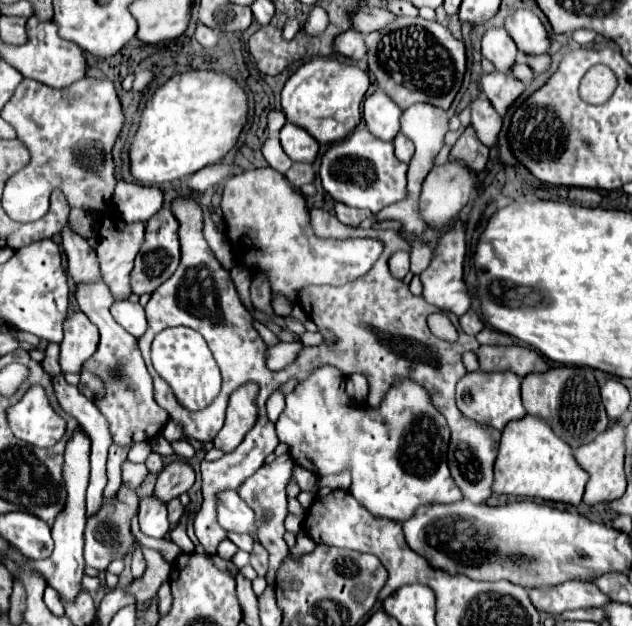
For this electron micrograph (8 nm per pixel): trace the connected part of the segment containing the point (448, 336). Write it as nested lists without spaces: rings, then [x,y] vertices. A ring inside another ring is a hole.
[[[442,312],[430,314],[428,316],[428,326],[430,326],[430,330],[432,330],[434,336],[438,336],[438,338],[442,338],[446,342],[454,342],[456,340],[458,332],[456,332],[456,328],[452,326],[452,322],[448,320],[446,314],[442,314]]]

